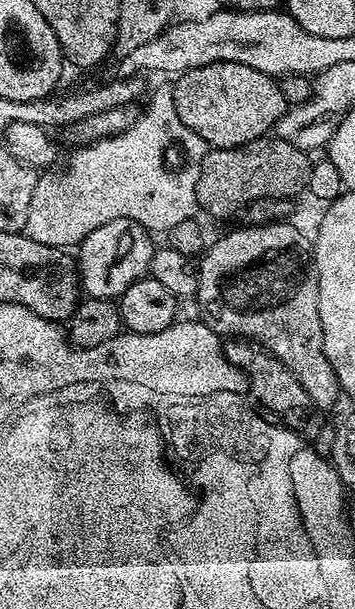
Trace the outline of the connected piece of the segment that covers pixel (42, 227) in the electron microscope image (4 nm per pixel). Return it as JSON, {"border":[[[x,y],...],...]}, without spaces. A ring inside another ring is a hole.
{"border":[[[172,85],[161,86],[150,96],[145,110],[143,106],[131,128],[113,138],[104,138],[88,146],[74,149],[73,159],[62,174],[53,174],[50,178],[38,177],[37,187],[31,196],[31,208],[27,212],[24,233],[39,244],[73,248],[95,228],[120,218],[135,220],[150,232],[158,232],[157,230],[168,232],[171,228],[175,228],[175,224],[180,224],[181,221],[198,213],[197,172],[206,149],[205,141],[179,120],[175,112]],[[176,142],[181,145],[181,150],[189,163],[182,170],[168,170],[165,167],[165,149],[175,145]]]}

